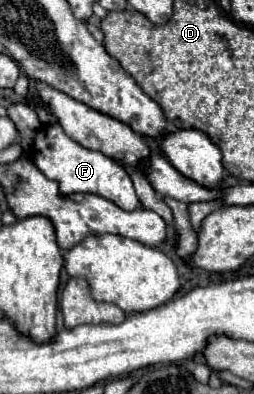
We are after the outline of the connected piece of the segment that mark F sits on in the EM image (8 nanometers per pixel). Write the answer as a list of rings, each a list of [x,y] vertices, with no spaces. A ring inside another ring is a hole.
[[[48,125],[48,127],[44,127],[36,133],[32,161],[48,179],[58,181],[60,191],[64,195],[70,195],[70,193],[96,193],[100,197],[110,199],[112,203],[116,203],[124,211],[134,211],[136,207],[140,207],[140,201],[136,197],[132,179],[126,173],[126,169],[122,165],[118,165],[114,159],[104,157],[98,151],[84,149],[82,145],[72,141],[60,125]]]

